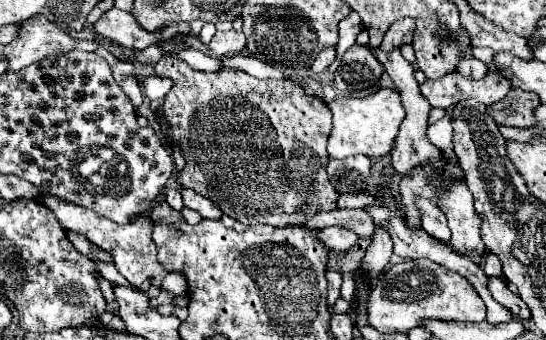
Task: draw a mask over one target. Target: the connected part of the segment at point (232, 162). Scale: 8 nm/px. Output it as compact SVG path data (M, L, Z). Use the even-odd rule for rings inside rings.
M164 55L156 63L154 71L158 77L174 81L170 93L154 115L162 135L166 137L166 145L180 147L180 153L186 159L184 169L176 175L178 187L208 197L224 215L234 217L244 225L266 223L272 227L288 227L308 219L316 211L336 209L338 191L330 185L326 175L330 161L326 139L332 131L332 115L324 101L306 95L300 85L286 79L256 79L246 71L228 67L214 73L196 71L182 59L170 55Z

